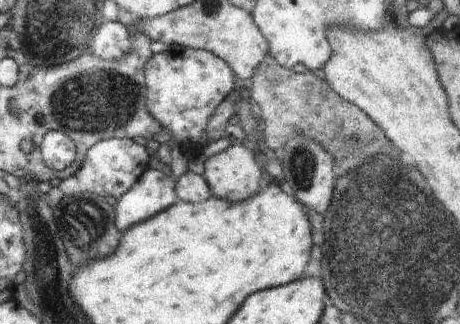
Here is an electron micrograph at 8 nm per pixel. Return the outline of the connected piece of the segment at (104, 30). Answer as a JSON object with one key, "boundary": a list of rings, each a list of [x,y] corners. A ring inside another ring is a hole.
{"boundary":[[[104,20],[92,38],[92,54],[104,60],[120,60],[130,54],[132,42],[127,27],[116,21]]]}

